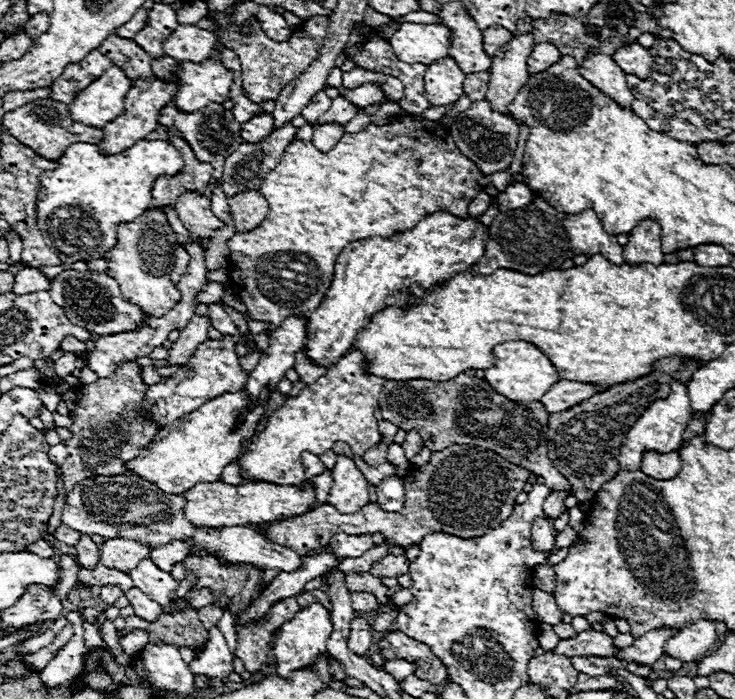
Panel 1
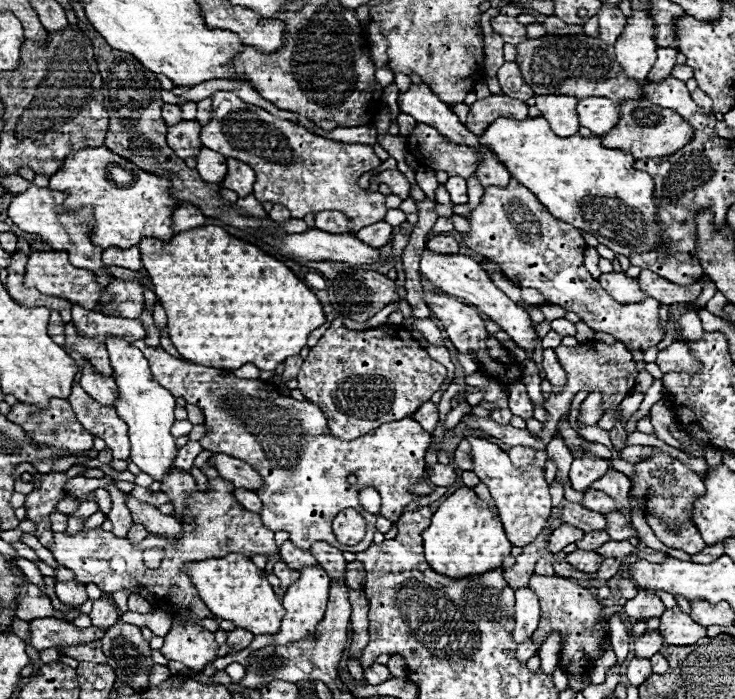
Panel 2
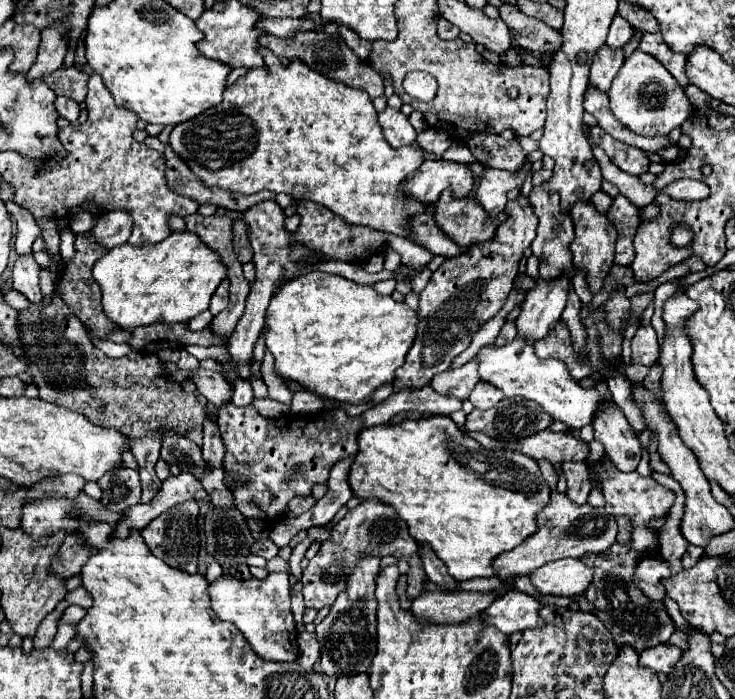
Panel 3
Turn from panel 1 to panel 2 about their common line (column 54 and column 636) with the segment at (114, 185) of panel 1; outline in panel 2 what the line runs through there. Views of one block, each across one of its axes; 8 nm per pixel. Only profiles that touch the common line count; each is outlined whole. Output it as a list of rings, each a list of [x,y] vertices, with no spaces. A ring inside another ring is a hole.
[[[498,118],[490,128],[480,136],[480,144],[484,148],[492,148],[500,160],[506,164],[512,178],[530,188],[536,198],[558,218],[574,228],[580,228],[600,244],[608,246],[616,254],[632,256],[632,252],[648,252],[648,248],[658,248],[664,238],[664,224],[656,220],[654,206],[654,180],[642,170],[634,168],[634,156],[616,148],[602,146],[600,136],[568,136],[560,138],[550,130],[548,120],[544,118],[526,118],[526,120],[510,120]]]

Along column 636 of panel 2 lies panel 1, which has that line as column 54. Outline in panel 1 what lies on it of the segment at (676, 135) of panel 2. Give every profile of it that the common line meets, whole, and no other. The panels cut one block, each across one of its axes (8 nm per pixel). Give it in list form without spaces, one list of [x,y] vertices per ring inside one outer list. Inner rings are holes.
[[[52,98],[28,102],[28,104],[12,110],[8,114],[4,114],[2,122],[8,128],[8,132],[12,136],[16,136],[16,140],[20,140],[24,146],[32,148],[38,156],[46,156],[50,160],[58,160],[70,144],[76,144],[76,142],[98,144],[102,140],[102,130],[100,128],[92,128],[92,126],[86,126],[82,122],[72,120],[68,104],[56,102]]]

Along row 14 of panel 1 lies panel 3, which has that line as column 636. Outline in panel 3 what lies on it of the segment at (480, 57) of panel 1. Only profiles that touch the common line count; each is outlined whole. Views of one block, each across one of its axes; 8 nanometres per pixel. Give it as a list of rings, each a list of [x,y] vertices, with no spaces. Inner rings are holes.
[[[606,402],[592,426],[594,438],[604,444],[608,460],[612,460],[620,472],[634,472],[640,462],[640,442],[620,408],[614,402]]]

